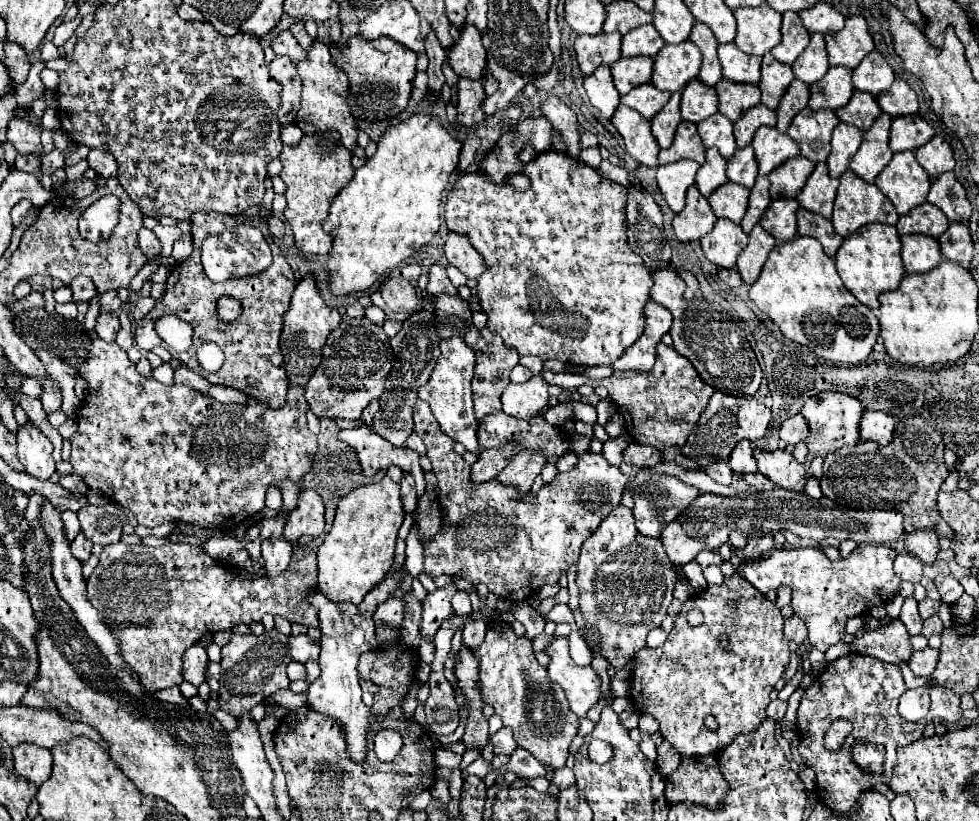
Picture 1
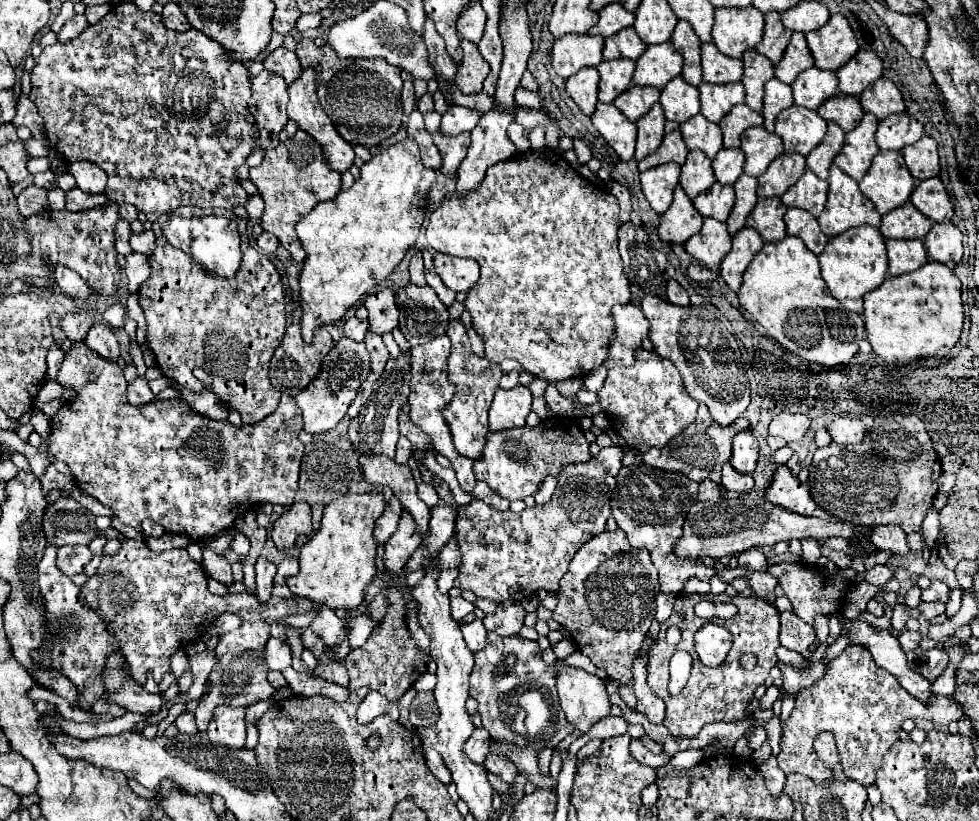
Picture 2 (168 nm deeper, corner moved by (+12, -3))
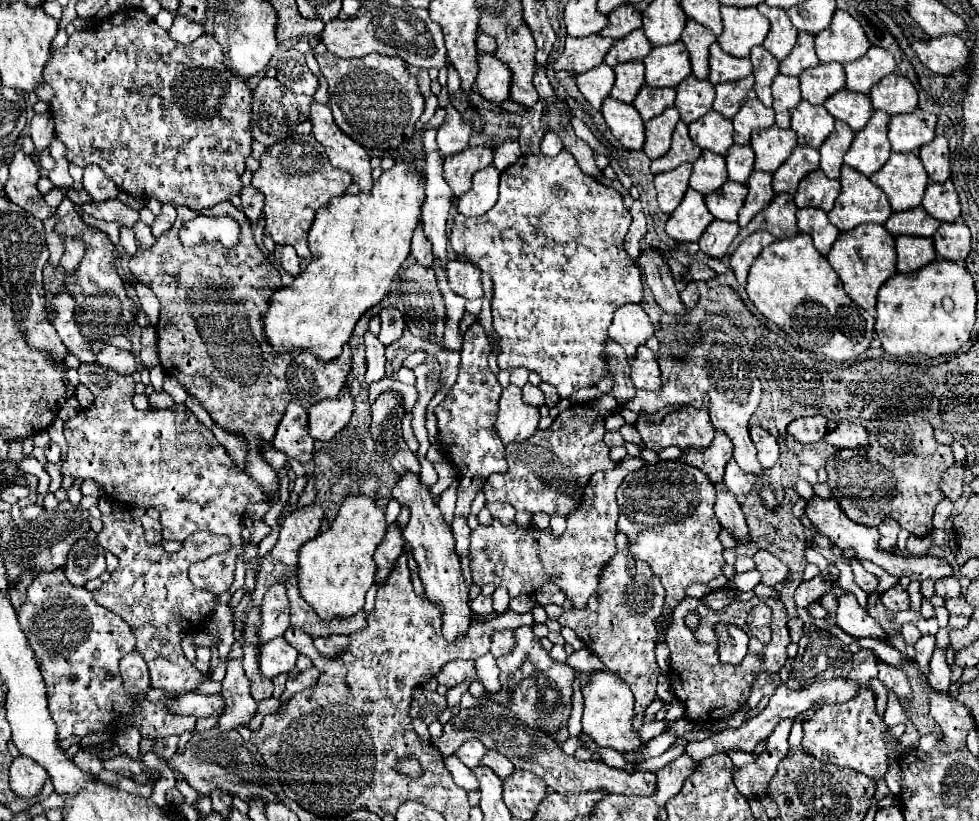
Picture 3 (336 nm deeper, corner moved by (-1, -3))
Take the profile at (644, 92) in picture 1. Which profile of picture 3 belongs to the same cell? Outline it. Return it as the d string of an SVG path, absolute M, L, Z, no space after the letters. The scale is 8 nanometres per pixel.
M643 86L633 100L633 106L639 110L643 120L659 116L663 110L671 108L675 102L675 88L651 88Z

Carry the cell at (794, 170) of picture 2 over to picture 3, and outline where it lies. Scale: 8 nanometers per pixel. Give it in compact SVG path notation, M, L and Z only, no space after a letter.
M797 146L793 154L785 160L785 164L781 164L779 170L773 174L773 192L795 194L797 184L817 168L819 168L819 152L809 146Z

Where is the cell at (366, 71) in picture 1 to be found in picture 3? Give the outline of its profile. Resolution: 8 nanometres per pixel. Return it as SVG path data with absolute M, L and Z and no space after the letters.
M329 52L315 56L321 68L321 74L327 78L329 84L329 108L333 110L335 124L353 140L357 140L361 146L369 150L393 150L401 144L405 144L423 114L423 96L417 88L415 76L409 74L407 64L401 58L395 56L379 56L369 54L359 60L343 60L339 56L331 56Z

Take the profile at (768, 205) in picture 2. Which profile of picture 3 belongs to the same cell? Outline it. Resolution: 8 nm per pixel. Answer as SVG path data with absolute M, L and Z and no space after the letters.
M779 194L763 212L759 212L759 216L755 216L751 220L751 224L741 228L739 240L747 238L749 234L753 234L757 230L767 230L775 238L797 236L799 230L797 230L797 222L795 222L795 212L797 212L797 206L793 202L793 196Z

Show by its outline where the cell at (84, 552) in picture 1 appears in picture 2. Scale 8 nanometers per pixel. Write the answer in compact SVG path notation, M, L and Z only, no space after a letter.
M58 548L56 566L62 574L74 576L84 572L84 566L92 560L92 552L88 548Z

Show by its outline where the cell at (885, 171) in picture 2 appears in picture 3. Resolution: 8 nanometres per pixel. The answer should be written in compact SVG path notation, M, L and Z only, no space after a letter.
M893 154L887 164L869 178L879 186L893 208L893 212L909 210L921 204L929 176L917 154Z

